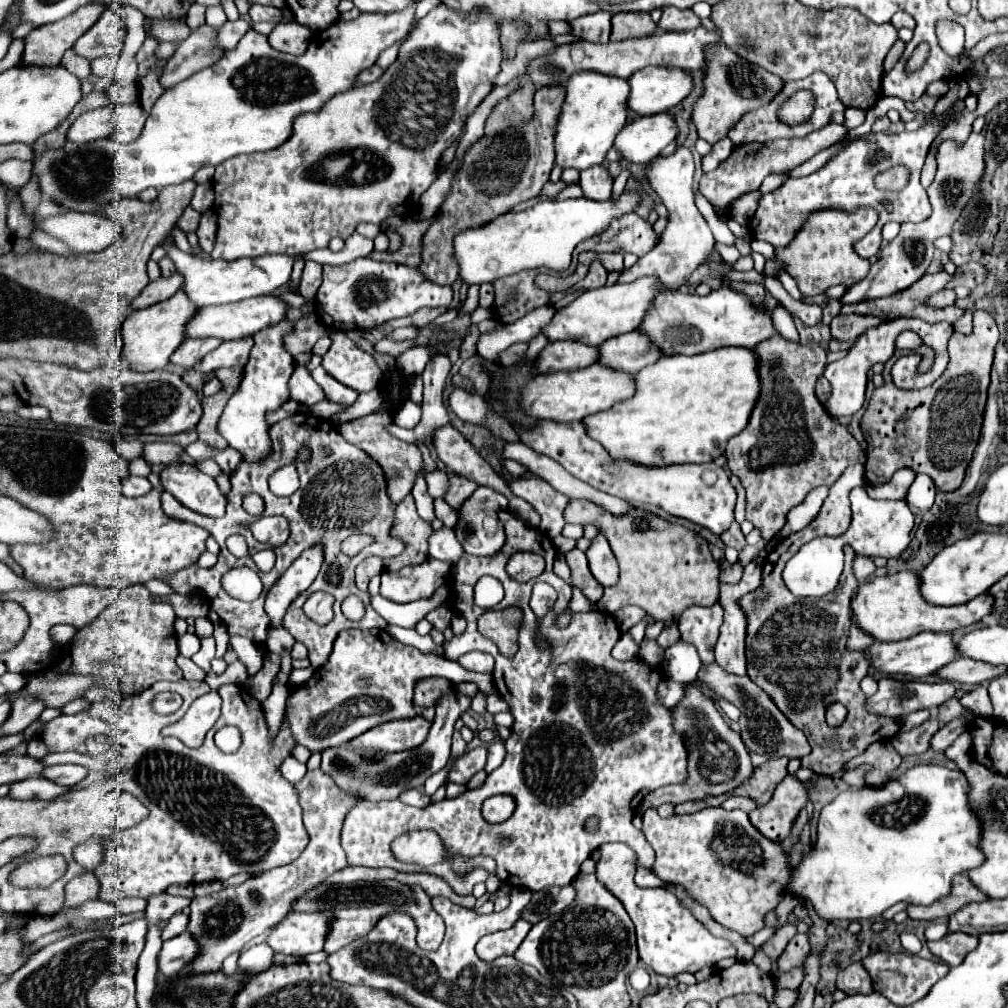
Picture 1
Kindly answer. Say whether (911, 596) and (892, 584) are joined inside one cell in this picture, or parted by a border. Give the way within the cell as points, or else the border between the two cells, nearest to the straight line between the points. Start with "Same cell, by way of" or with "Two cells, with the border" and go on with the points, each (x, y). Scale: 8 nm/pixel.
Same cell, by way of (900, 592)

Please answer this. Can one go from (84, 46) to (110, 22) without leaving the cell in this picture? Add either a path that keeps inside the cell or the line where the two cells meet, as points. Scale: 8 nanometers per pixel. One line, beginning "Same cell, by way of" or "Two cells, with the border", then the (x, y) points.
Same cell, by way of (95, 30)

